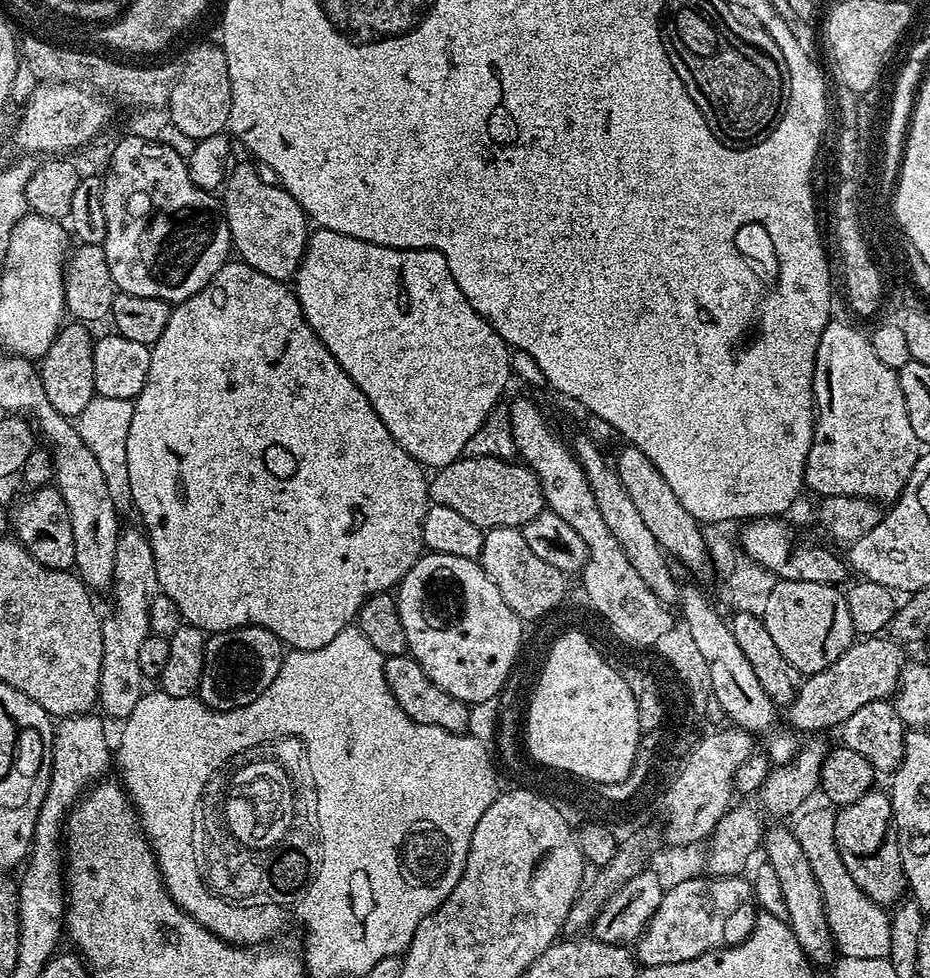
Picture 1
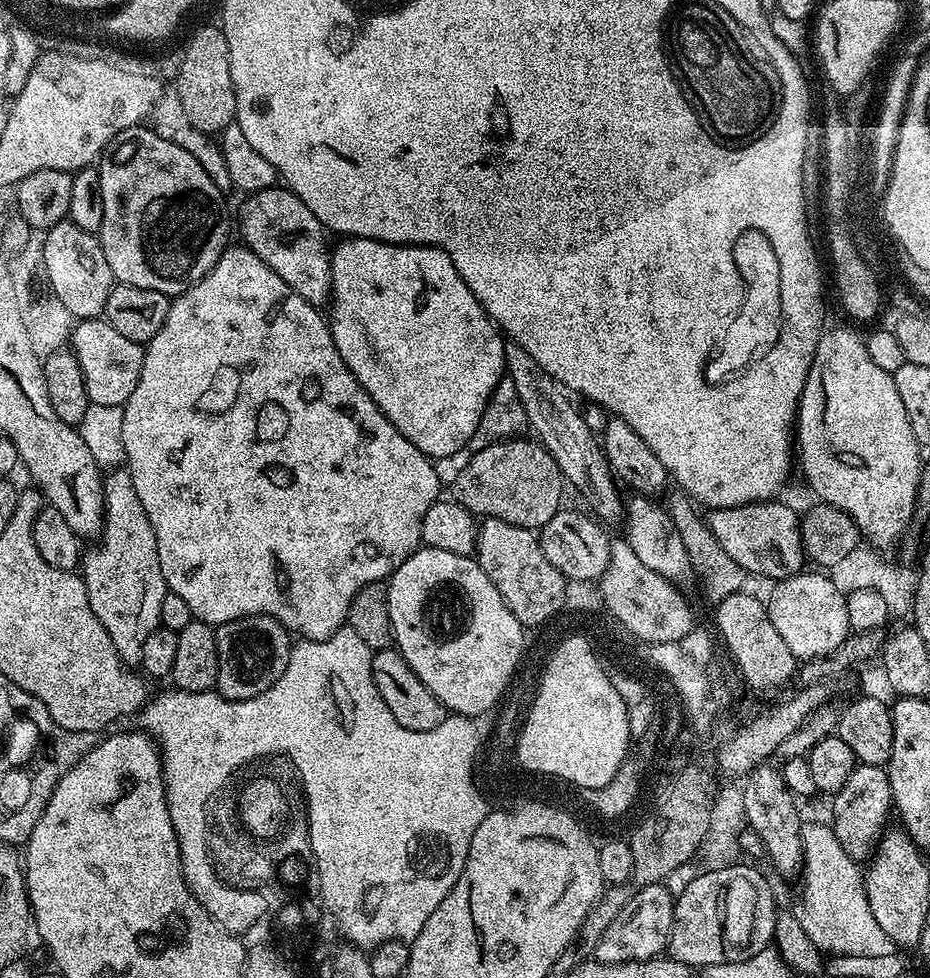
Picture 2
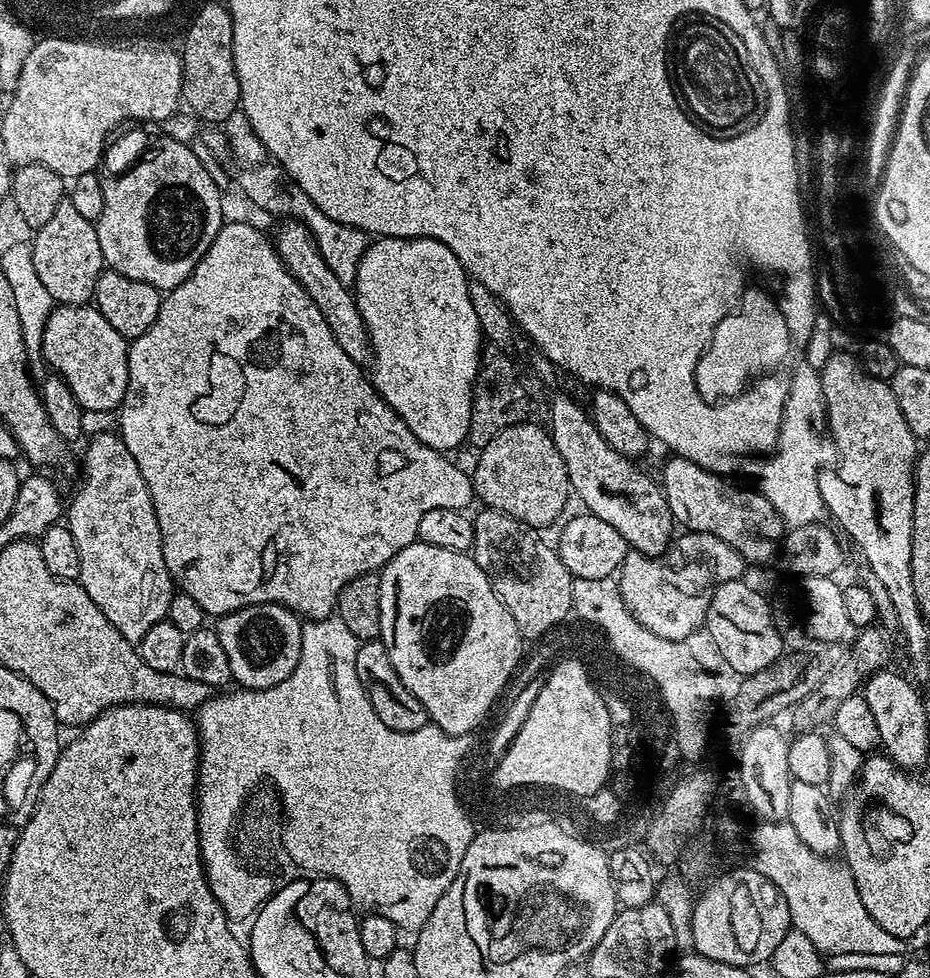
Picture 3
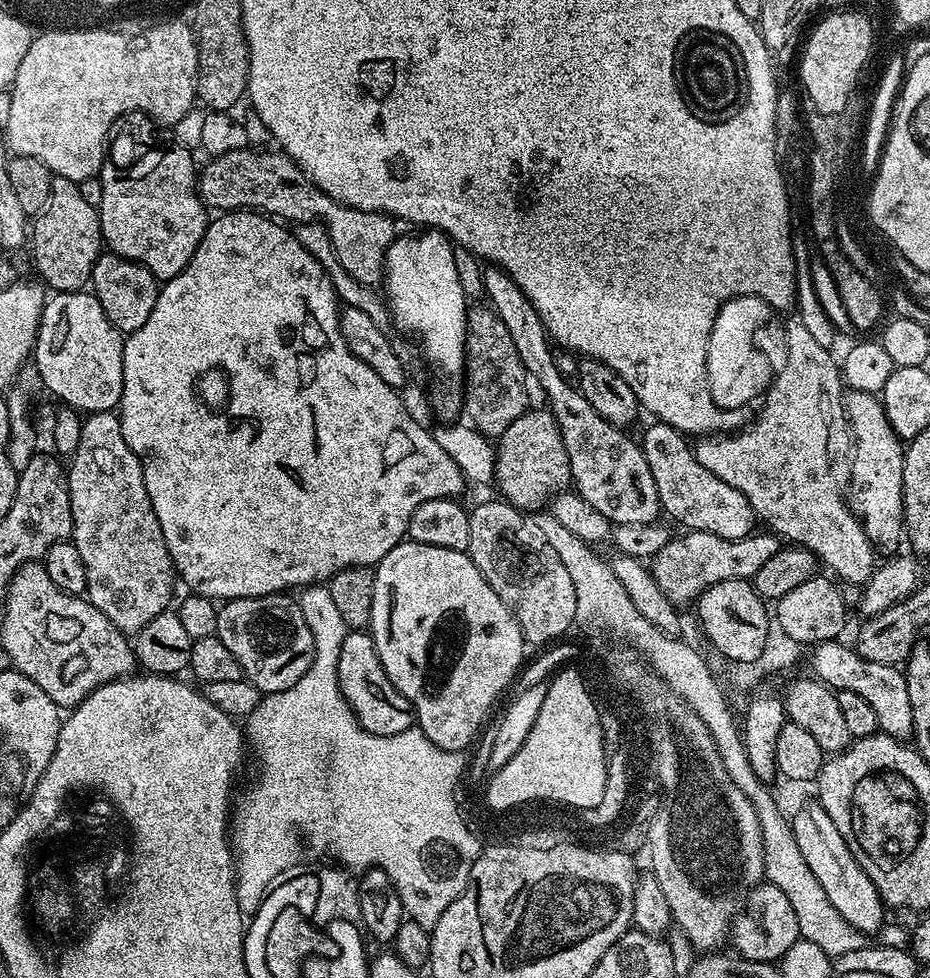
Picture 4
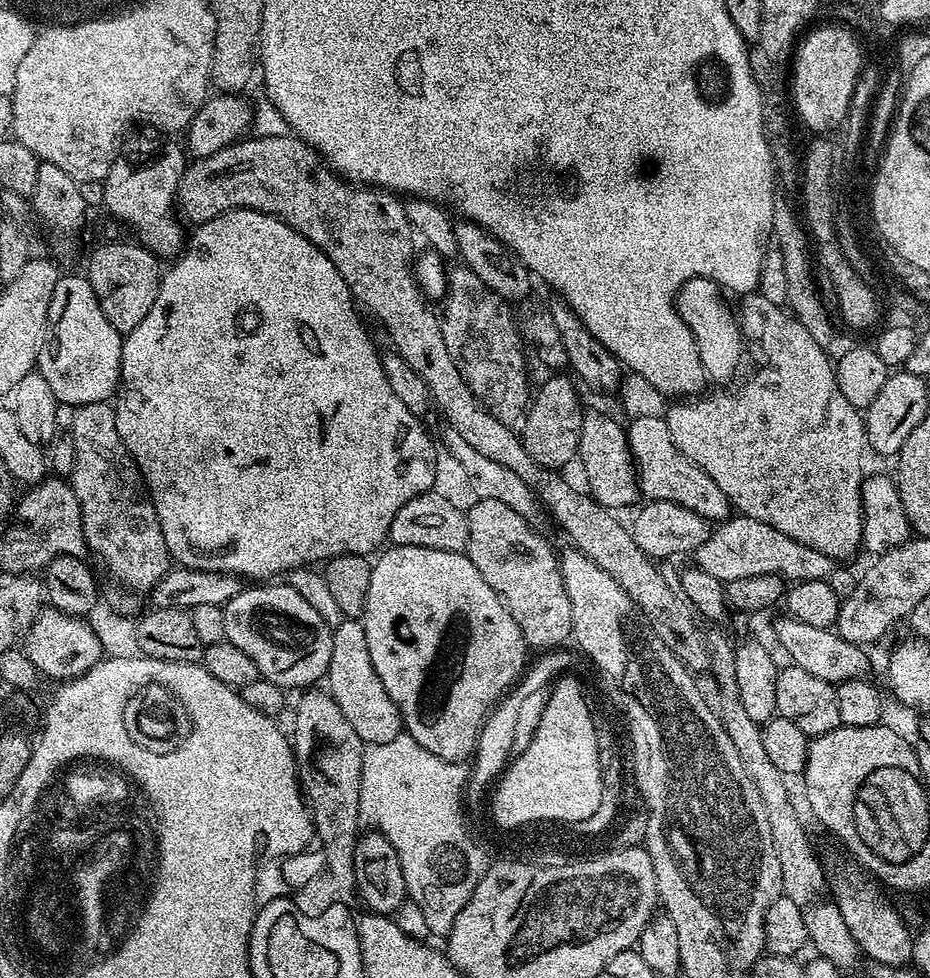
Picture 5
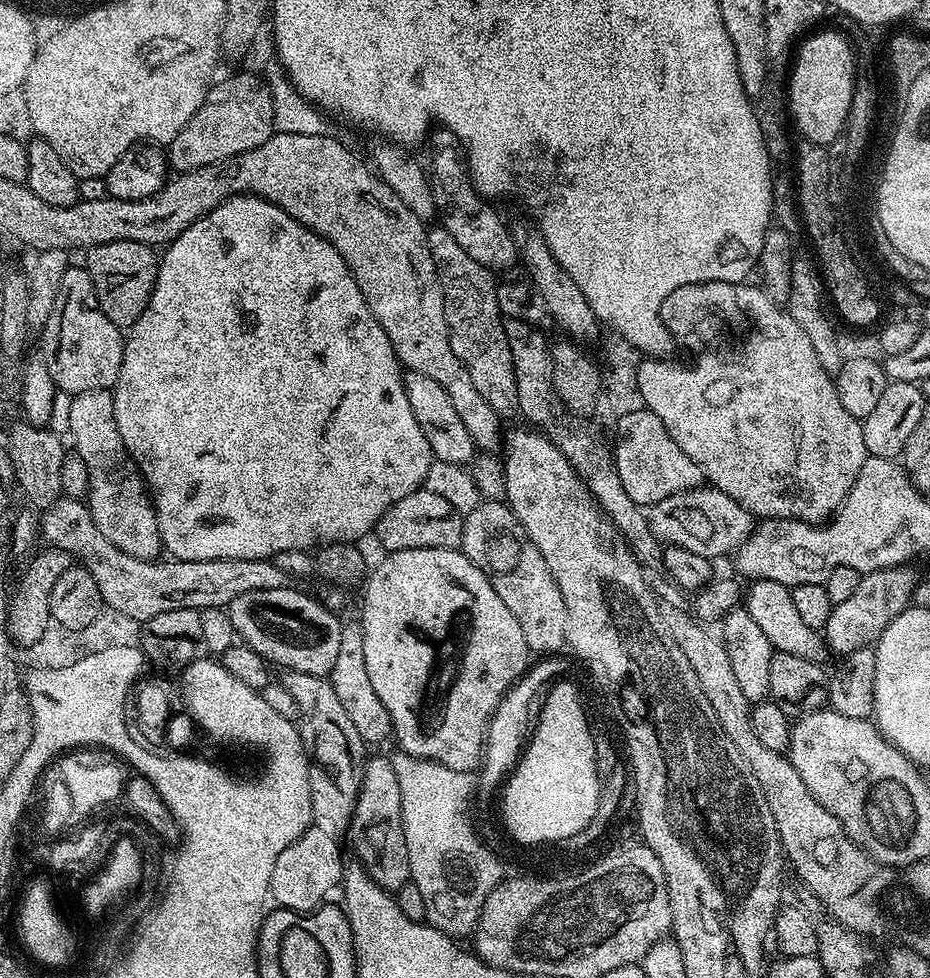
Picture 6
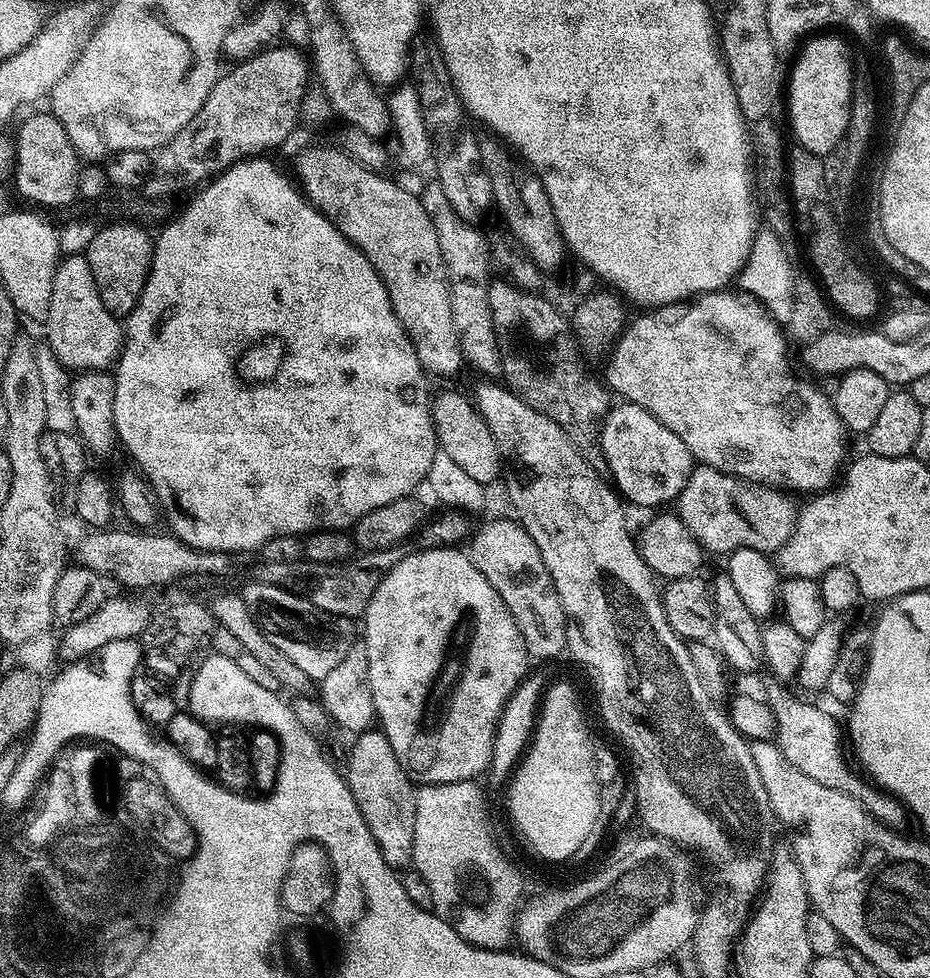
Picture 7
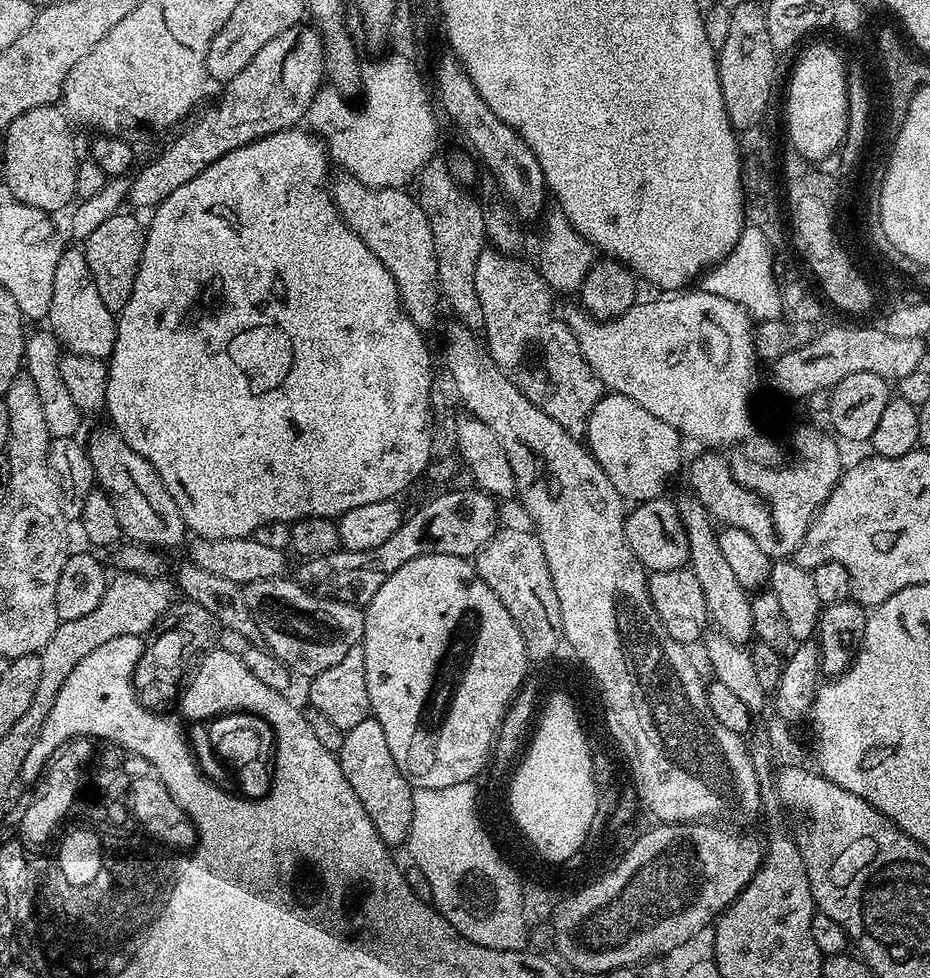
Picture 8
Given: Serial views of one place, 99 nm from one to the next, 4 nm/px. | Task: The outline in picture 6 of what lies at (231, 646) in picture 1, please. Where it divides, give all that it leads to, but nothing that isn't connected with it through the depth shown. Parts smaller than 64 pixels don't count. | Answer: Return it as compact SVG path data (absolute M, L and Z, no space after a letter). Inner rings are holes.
M291 586L278 590L250 590L246 594L238 594L234 602L227 606L230 622L234 622L237 637L248 647L268 661L269 665L281 664L281 669L315 676L328 676L334 662L338 659L338 645L342 642L344 624L337 613L325 608L315 595L307 596L304 592L295 592Z

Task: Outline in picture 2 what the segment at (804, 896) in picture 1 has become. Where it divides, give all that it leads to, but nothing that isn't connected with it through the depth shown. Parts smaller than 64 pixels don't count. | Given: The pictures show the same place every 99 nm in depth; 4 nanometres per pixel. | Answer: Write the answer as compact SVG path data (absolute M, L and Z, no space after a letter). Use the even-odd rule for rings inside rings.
M765 762L752 769L743 777L746 798L746 824L754 835L760 839L772 868L780 876L792 880L801 875L804 867L804 851L802 850L802 819L796 809L797 797L786 786L784 773L779 767Z

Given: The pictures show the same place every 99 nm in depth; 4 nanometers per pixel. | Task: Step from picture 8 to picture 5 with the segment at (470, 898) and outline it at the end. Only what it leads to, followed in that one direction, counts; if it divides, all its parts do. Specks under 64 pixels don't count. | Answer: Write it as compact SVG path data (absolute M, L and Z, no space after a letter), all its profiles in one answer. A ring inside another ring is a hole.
M402 734L394 742L370 744L365 747L362 762L362 782L360 783L360 819L369 829L380 832L393 844L402 862L402 878L406 878L408 899L418 902L422 914L426 914L428 931L433 937L447 937L454 926L454 918L462 914L461 904L468 900L476 876L480 876L482 861L480 852L473 844L468 844L467 836L460 829L460 791L469 783L470 772L463 763L443 760L438 754L430 754L423 746L418 746L414 738Z

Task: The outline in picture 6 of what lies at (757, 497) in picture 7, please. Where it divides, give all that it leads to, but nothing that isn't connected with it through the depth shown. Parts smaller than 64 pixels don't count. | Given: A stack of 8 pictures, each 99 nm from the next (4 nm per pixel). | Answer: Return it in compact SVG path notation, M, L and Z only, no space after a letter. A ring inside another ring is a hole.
M701 486L682 494L670 494L670 498L662 498L662 502L651 505L648 524L662 545L682 546L682 550L690 550L690 554L702 554L702 558L715 561L716 556L735 553L740 544L746 542L754 527L754 517L738 506L730 494Z

